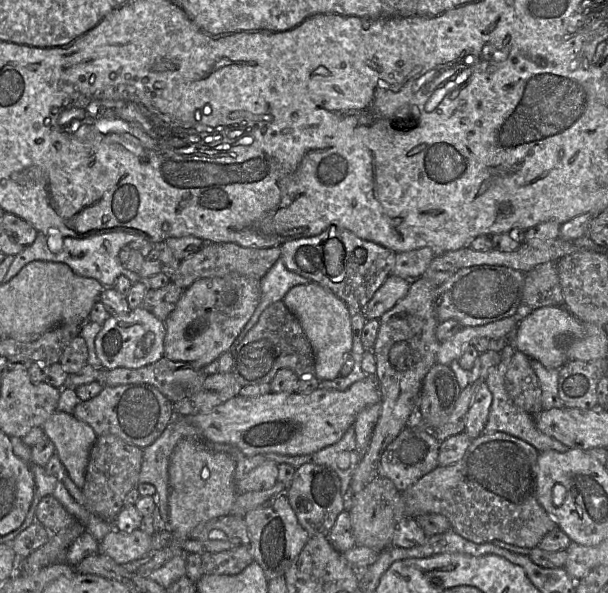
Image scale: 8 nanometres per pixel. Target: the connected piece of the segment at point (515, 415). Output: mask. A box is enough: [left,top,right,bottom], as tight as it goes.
[483,344,569,453]

